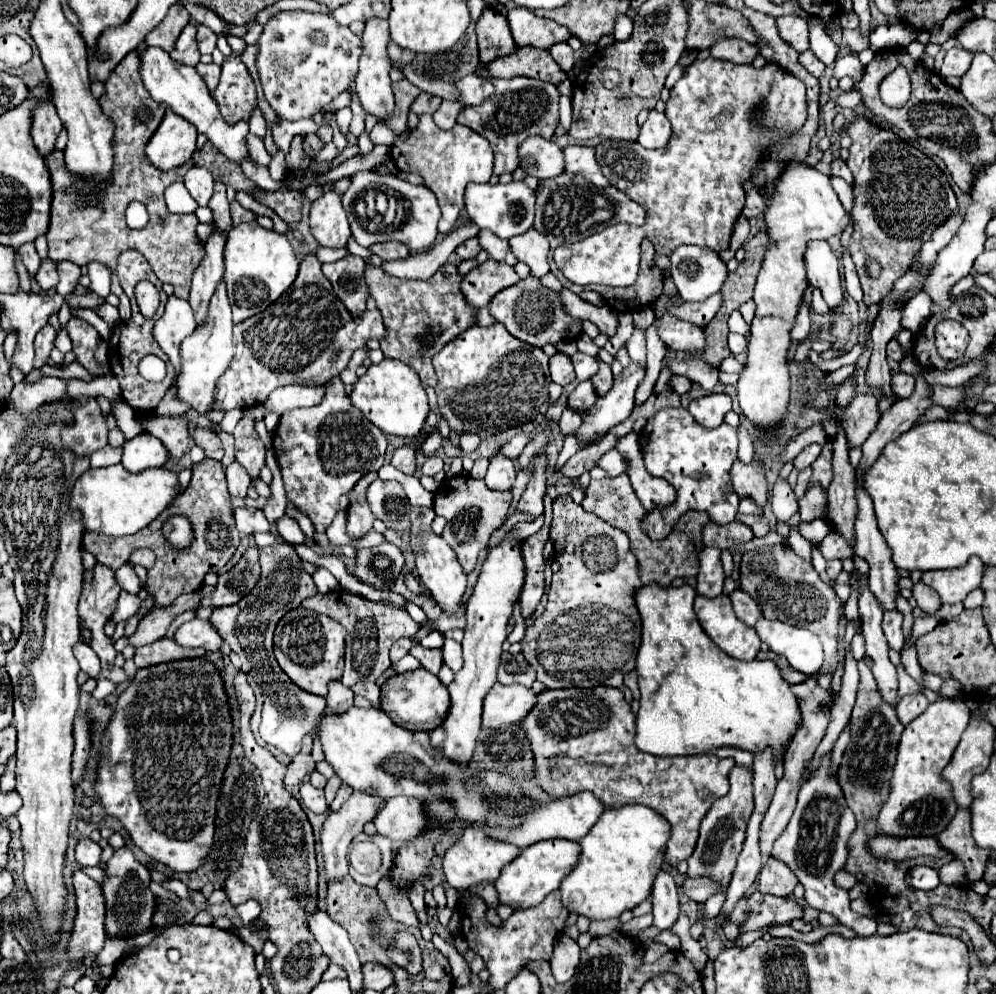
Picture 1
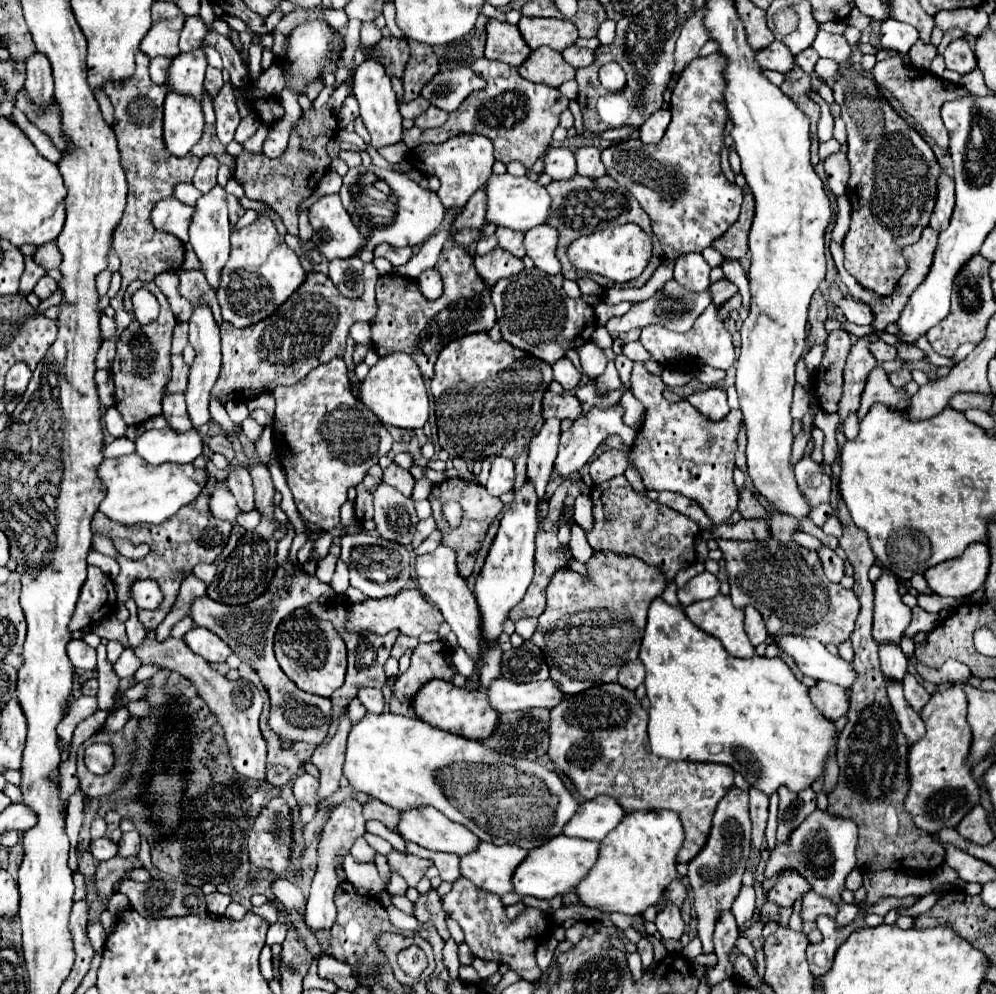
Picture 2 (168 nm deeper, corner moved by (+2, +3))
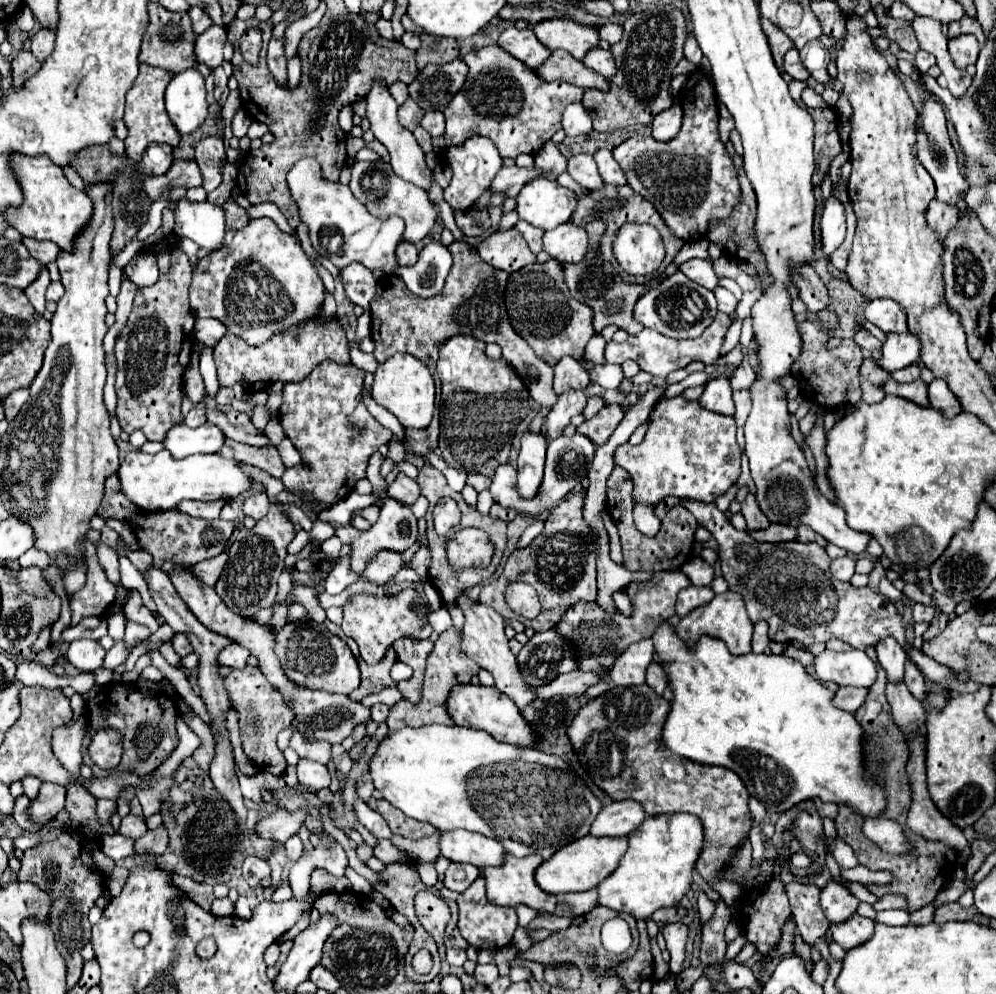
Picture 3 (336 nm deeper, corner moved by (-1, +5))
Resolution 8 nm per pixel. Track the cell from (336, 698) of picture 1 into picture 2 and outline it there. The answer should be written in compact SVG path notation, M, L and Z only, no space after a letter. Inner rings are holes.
M344 706L340 710L340 718L338 718L338 728L334 738L330 740L330 744L316 748L316 752L312 754L310 762L314 766L318 766L320 770L320 800L330 798L336 790L338 790L338 780L342 776L342 762L344 762L344 750L346 750L346 738L350 732L352 724L348 718L348 708Z

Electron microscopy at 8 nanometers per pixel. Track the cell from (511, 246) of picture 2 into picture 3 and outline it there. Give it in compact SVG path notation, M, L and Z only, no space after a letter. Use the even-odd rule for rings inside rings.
M519 220L515 228L523 234L523 238L525 238L527 244L529 244L529 248L531 248L535 254L539 254L541 248L543 248L543 240L541 240L541 238L543 238L543 230L541 230L541 228L535 228L533 224L527 224L525 220Z

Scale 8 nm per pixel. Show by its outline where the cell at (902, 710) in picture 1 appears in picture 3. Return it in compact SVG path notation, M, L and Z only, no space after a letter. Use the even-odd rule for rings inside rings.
M907 660L907 664L905 664L905 684L907 684L909 692L911 692L917 700L923 700L923 696L927 694L925 676L921 674L921 670L919 670L911 660Z

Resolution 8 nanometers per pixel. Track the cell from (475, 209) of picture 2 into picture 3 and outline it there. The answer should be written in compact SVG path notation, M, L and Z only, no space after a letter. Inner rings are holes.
M515 164L503 166L497 172L491 188L493 188L493 192L507 192L507 196L511 198L511 196L519 194L519 188L523 188L523 184L527 184L527 180L535 180L541 176L543 176L543 172L537 166L533 166L533 168L519 168Z

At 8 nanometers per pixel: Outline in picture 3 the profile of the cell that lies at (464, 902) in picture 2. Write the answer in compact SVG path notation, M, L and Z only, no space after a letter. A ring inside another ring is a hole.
M479 876L463 894L459 894L457 906L459 906L459 932L473 948L477 948L477 950L497 948L499 950L499 948L511 944L513 932L517 928L517 914L513 908L495 906L487 900L483 876Z

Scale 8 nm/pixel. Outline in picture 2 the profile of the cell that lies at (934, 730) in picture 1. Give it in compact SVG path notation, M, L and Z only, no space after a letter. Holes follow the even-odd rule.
M950 686L934 694L920 712L926 724L926 734L914 742L908 752L910 790L904 798L904 808L912 816L914 824L928 834L942 828L954 828L980 798L978 786L964 762L972 738L966 722L966 706L968 702L960 686Z

